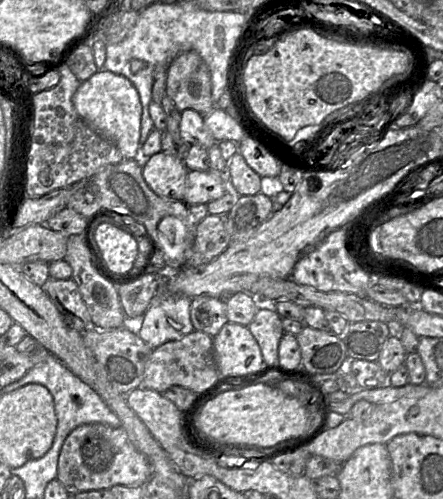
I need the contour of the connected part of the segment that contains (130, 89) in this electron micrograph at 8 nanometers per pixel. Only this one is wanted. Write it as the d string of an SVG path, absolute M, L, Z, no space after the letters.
M99 69L89 79L81 82L73 96L73 105L84 122L113 143L124 159L140 157L142 104L137 89L128 78Z

